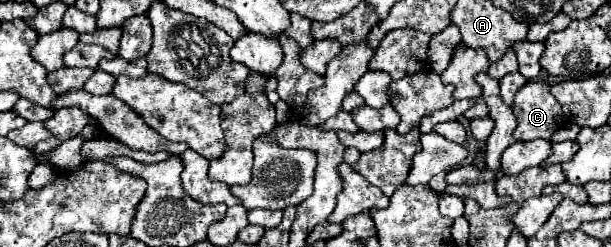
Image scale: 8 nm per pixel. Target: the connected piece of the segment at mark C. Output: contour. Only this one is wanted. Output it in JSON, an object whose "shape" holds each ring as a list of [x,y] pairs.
{"shape":[[[527,82],[519,88],[513,102],[513,114],[517,118],[513,136],[519,142],[537,138],[551,140],[551,134],[565,124],[563,114],[559,112],[559,102],[543,82]]]}

